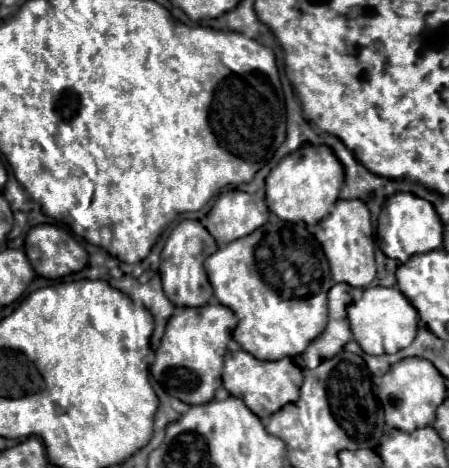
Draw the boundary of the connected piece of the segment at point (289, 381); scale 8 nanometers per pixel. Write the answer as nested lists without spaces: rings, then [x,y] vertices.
[[[240,350],[240,352],[230,352],[224,358],[224,374],[222,374],[222,382],[224,388],[244,400],[244,404],[258,416],[258,418],[268,418],[274,412],[278,412],[282,406],[296,402],[298,400],[298,390],[302,384],[304,376],[302,370],[298,368],[292,358],[282,358],[276,362],[266,362],[266,360],[258,360],[252,354]]]

